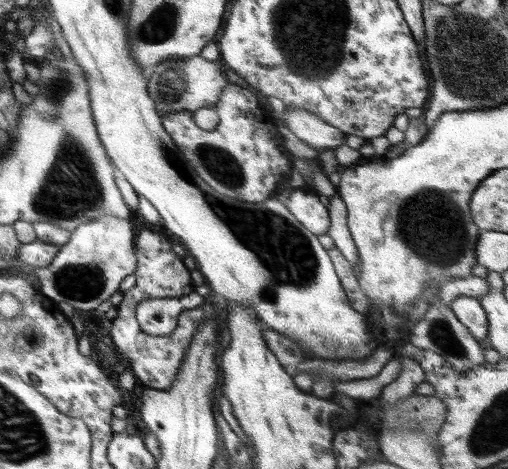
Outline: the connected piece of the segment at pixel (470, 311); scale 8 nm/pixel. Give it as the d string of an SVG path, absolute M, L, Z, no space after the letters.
M458 296L449 303L449 307L455 317L478 341L481 343L487 341L488 318L478 298Z

